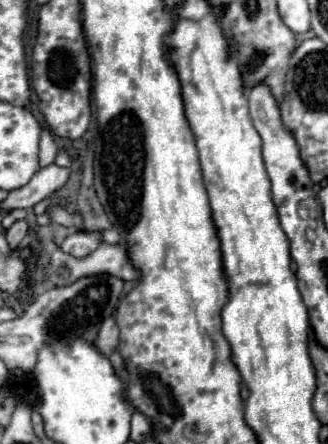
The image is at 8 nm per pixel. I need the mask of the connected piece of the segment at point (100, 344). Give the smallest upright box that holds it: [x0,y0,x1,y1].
[95,318,119,356]

